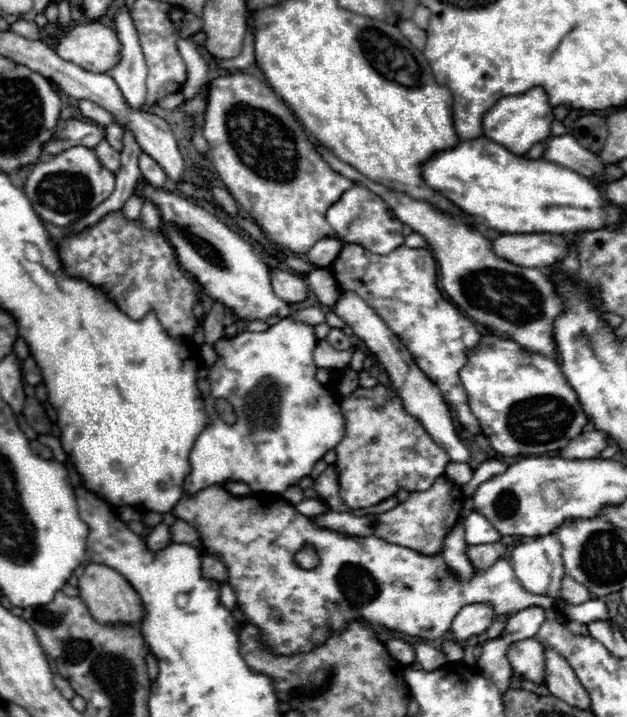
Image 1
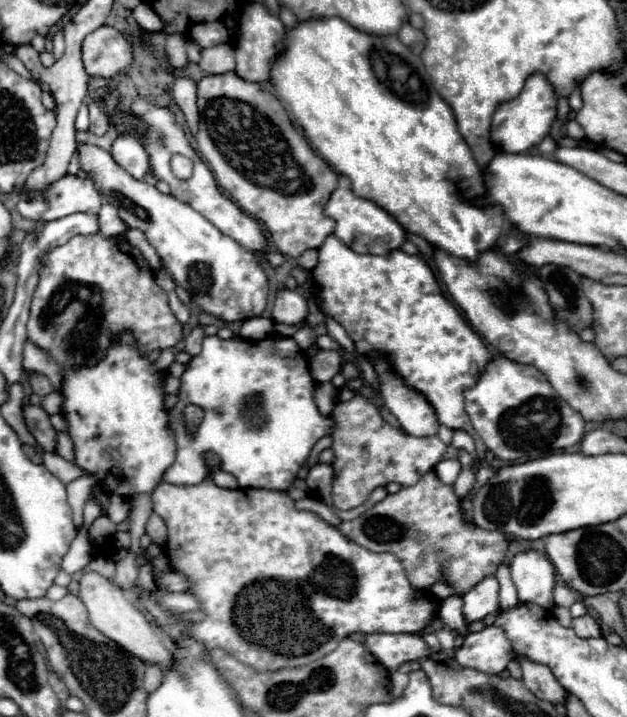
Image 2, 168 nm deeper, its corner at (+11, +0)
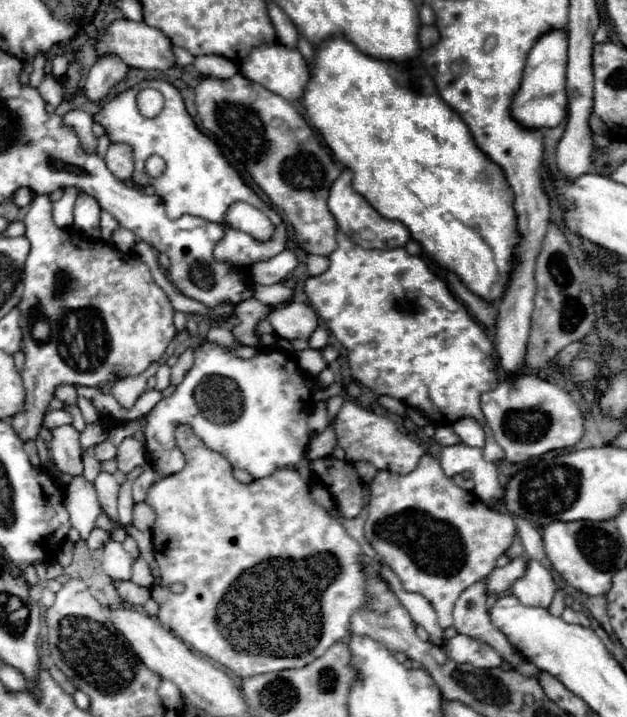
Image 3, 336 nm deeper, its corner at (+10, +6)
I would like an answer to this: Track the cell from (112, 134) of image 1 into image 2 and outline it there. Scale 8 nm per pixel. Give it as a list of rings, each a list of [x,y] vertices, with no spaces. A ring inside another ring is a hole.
[[[89,101],[89,117],[91,117],[89,131],[95,135],[105,135],[109,129],[109,121],[107,121],[105,113],[101,113],[101,109],[97,109],[97,105],[93,105],[91,101]]]

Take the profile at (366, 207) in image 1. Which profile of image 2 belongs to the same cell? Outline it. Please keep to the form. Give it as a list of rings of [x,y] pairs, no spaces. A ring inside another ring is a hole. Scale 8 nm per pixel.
[[[339,177],[339,187],[333,191],[329,203],[325,205],[325,215],[335,219],[335,237],[343,241],[347,247],[351,247],[357,253],[373,253],[373,255],[385,255],[393,249],[399,249],[401,243],[405,241],[405,229],[393,219],[391,213],[387,213],[383,207],[377,203],[357,197],[351,187],[347,177]]]

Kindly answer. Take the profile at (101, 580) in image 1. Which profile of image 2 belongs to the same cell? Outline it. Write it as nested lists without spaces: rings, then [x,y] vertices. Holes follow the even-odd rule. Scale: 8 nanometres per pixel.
[[[85,571],[79,579],[79,595],[77,597],[87,607],[89,621],[97,631],[101,631],[111,641],[117,641],[117,645],[121,645],[125,651],[133,653],[135,657],[141,657],[141,661],[157,663],[157,665],[161,665],[161,669],[169,667],[169,661],[173,661],[171,647],[161,637],[161,633],[145,619],[145,615],[139,611],[135,601],[115,581],[103,577],[95,571]]]

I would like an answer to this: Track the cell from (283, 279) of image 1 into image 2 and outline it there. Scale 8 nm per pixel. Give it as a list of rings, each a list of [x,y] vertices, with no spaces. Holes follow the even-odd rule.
[[[281,289],[275,295],[275,305],[273,305],[273,319],[277,323],[303,323],[307,315],[307,301],[303,295],[299,295],[293,289]]]

